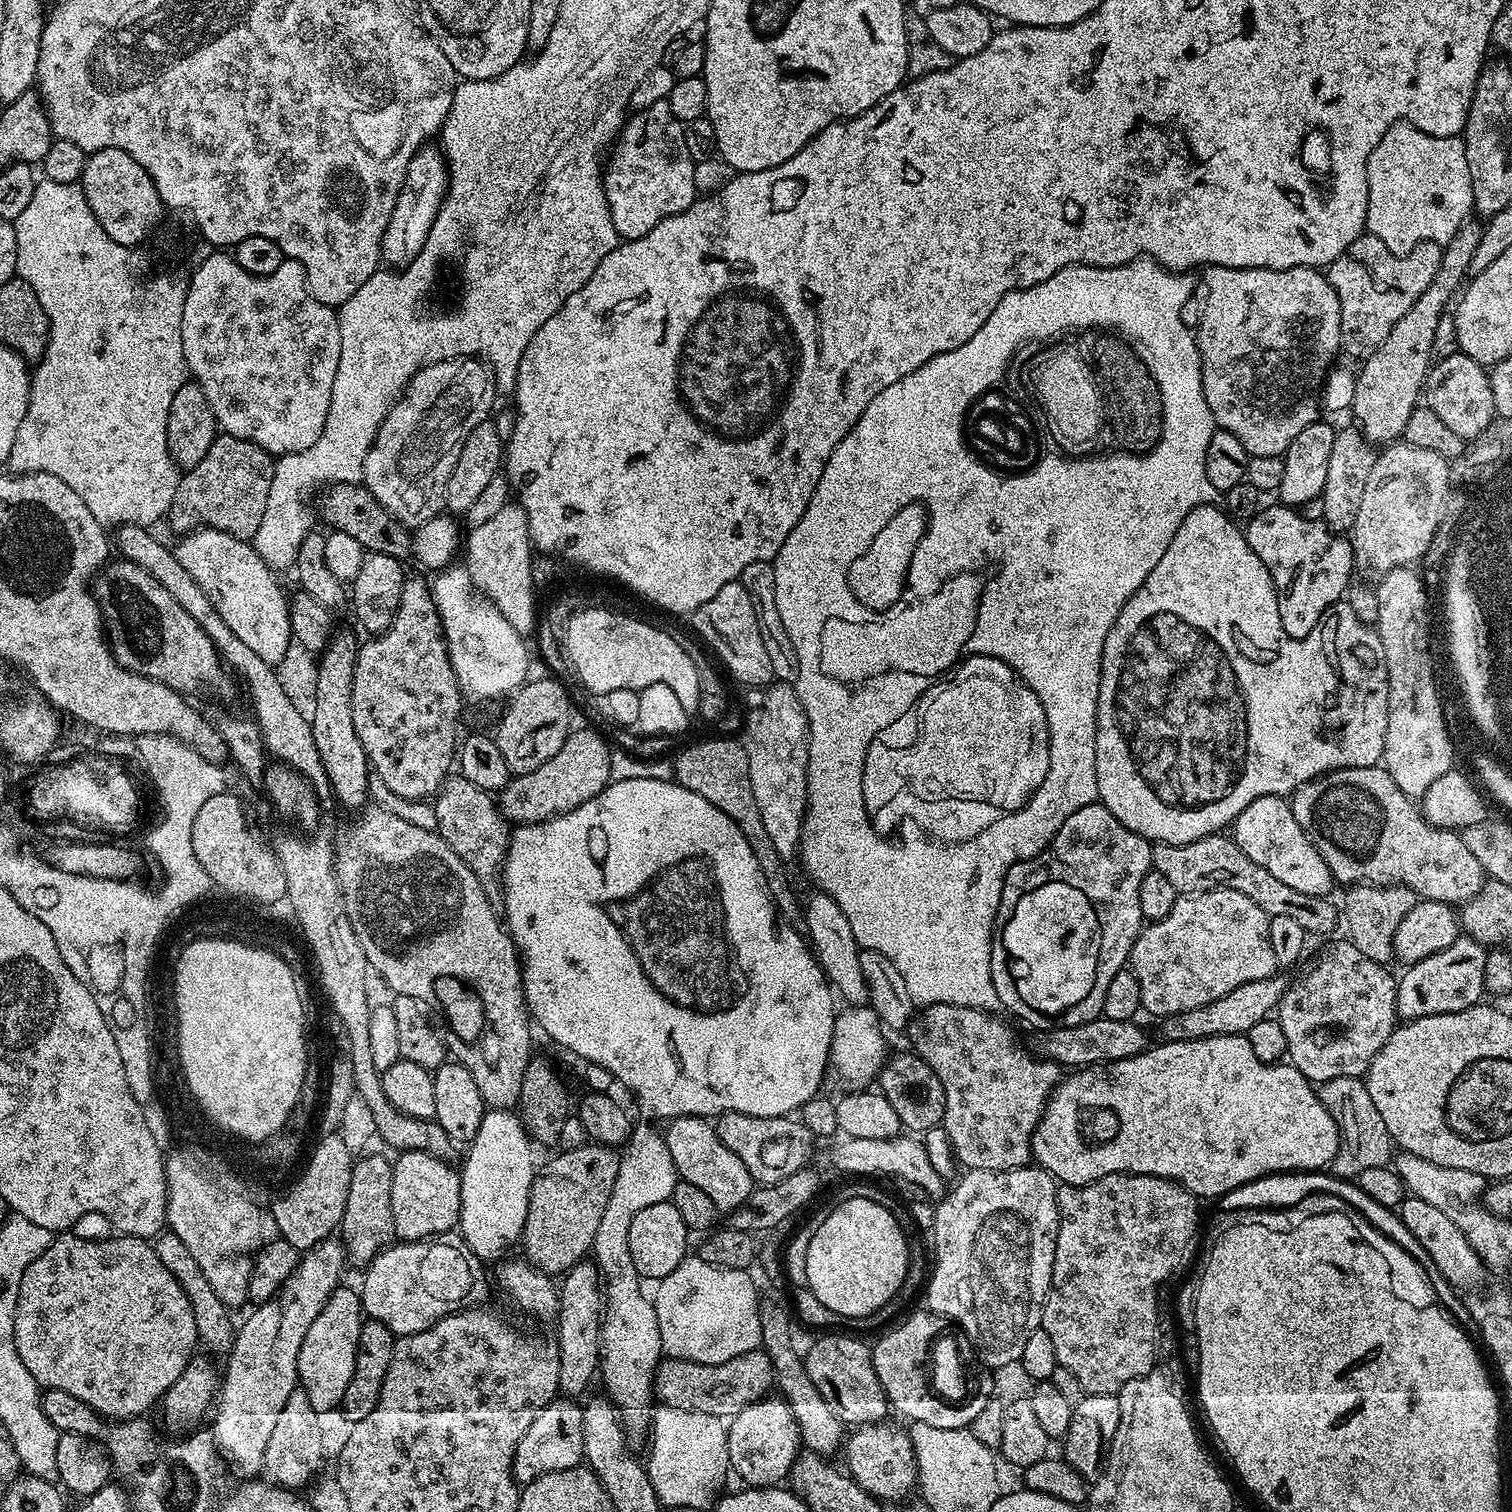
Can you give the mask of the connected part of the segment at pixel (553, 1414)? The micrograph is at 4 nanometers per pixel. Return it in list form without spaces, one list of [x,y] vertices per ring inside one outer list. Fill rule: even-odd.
[[[576,1398],[551,1400],[545,1408],[534,1414],[534,1422],[530,1422],[526,1434],[522,1434],[518,1442],[512,1463],[512,1475],[516,1477],[516,1483],[523,1486],[546,1472],[581,1467],[585,1463],[585,1442],[584,1404]]]

